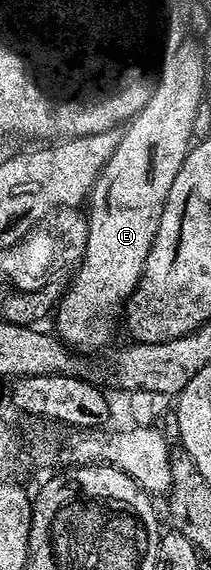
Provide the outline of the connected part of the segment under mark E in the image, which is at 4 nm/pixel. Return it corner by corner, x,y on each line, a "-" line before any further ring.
153,94
144,109
127,121
114,154
106,162
95,186
92,187
90,199
86,204
88,237
85,254
75,269
77,272
72,285
67,285
64,295
60,297
60,303
54,309
55,335
73,349
109,347
107,344
112,340
112,331
115,330
116,324
118,328
117,317
121,315
122,309
142,278
146,258
154,246
154,238
162,222
162,210
168,201
170,186
174,186
174,178
178,178
178,170
182,170
184,159
188,157
188,149
194,143
191,126
195,110
187,102
187,98
186,94
179,96
177,100
170,94

